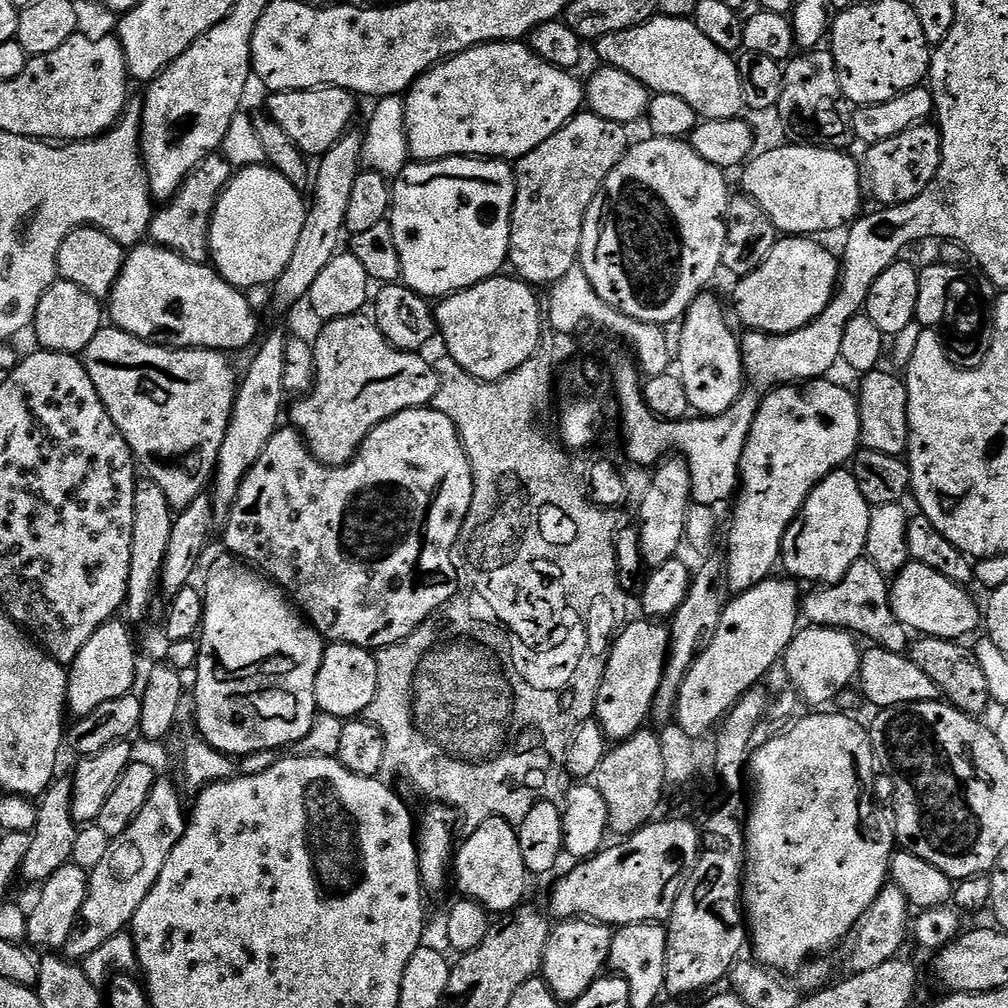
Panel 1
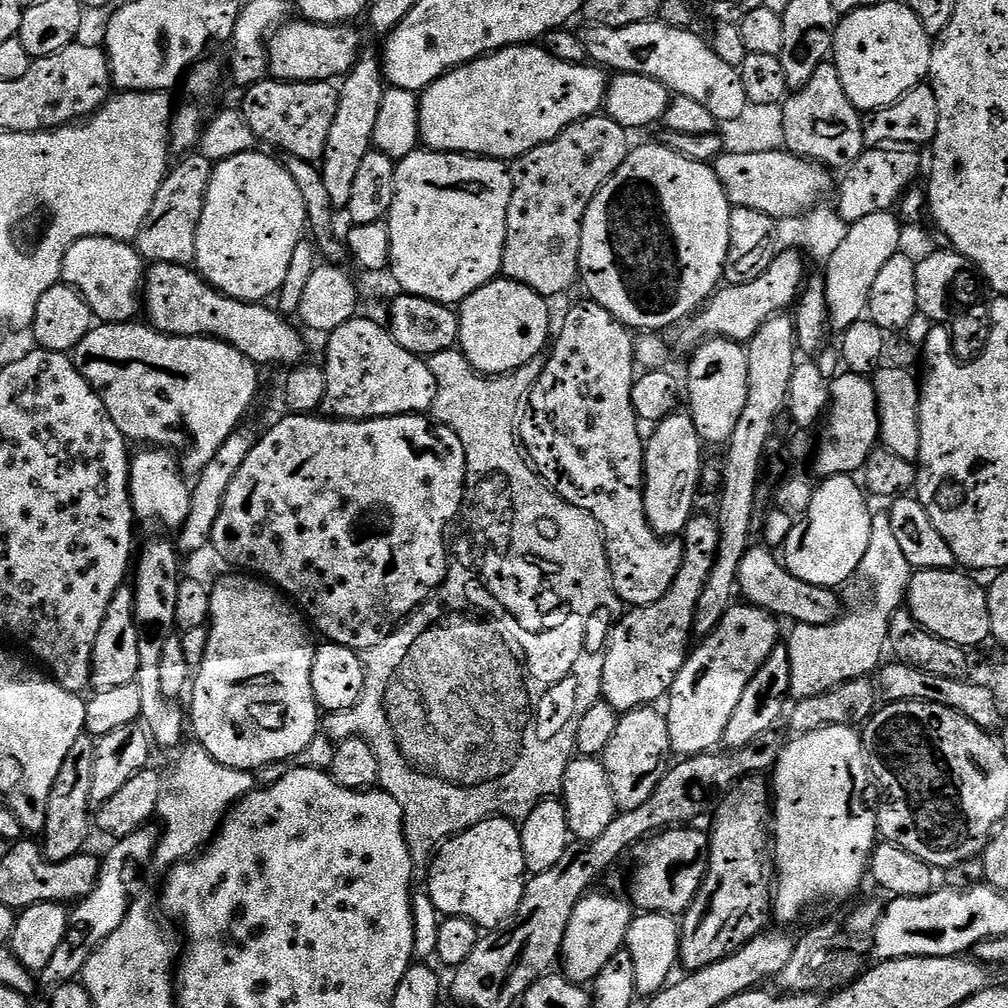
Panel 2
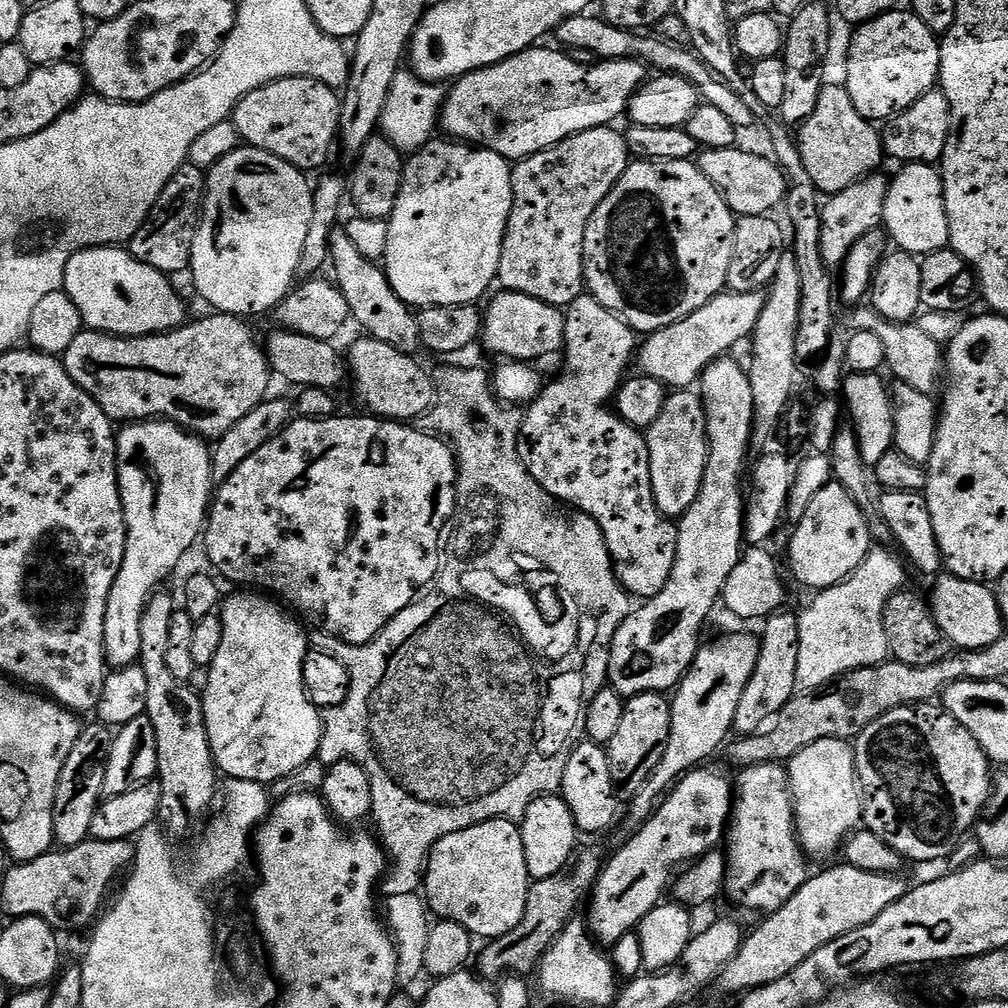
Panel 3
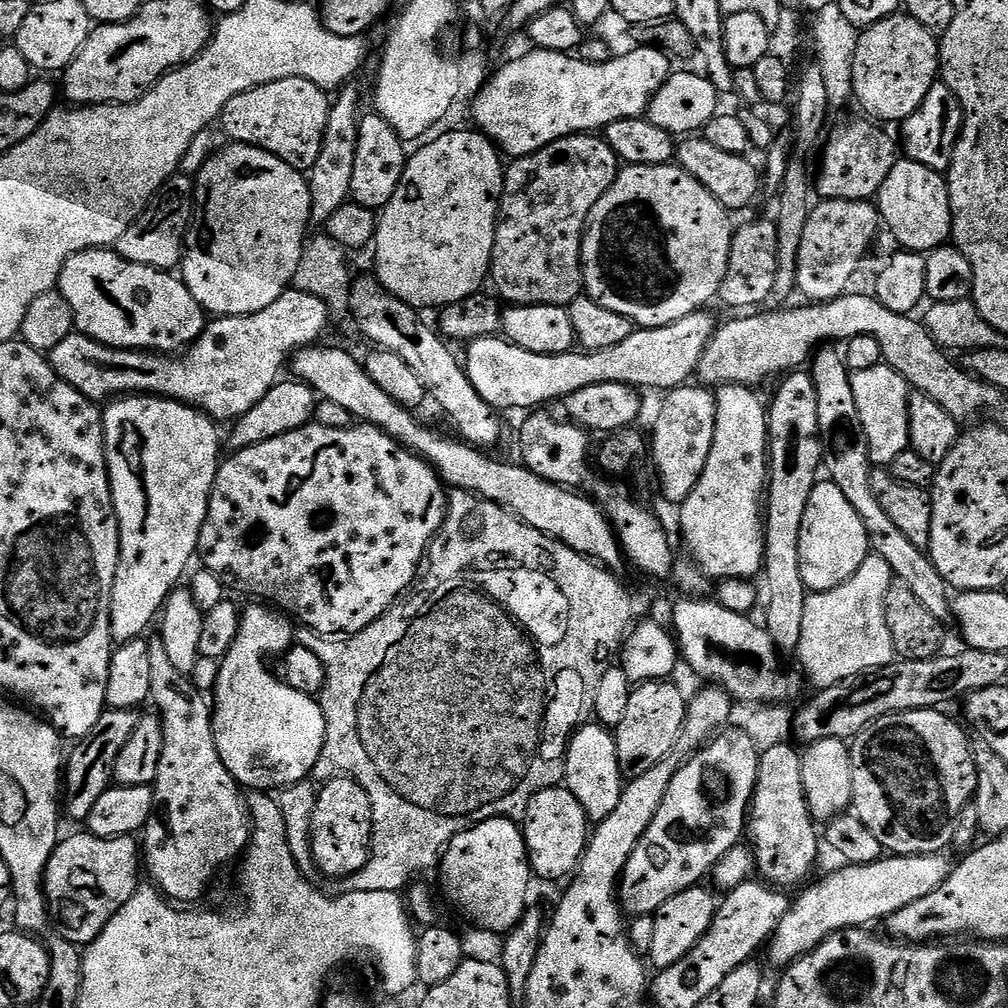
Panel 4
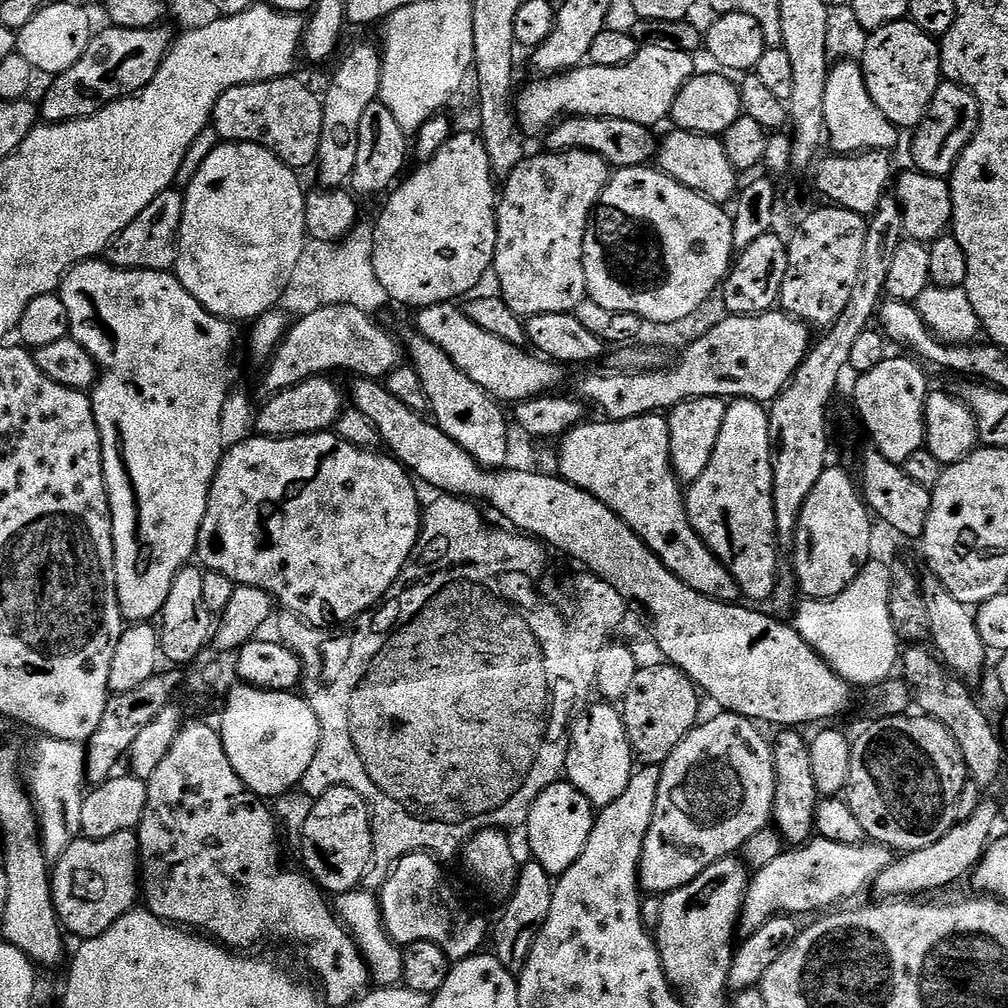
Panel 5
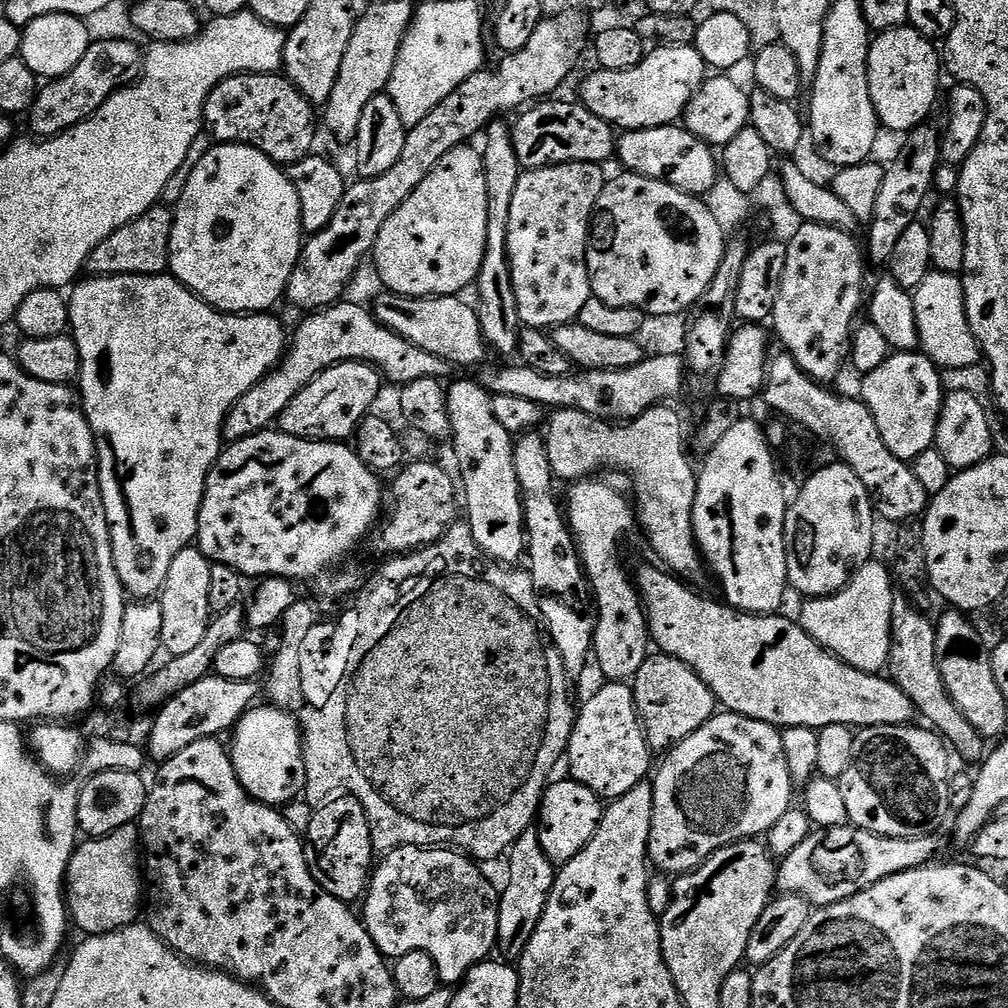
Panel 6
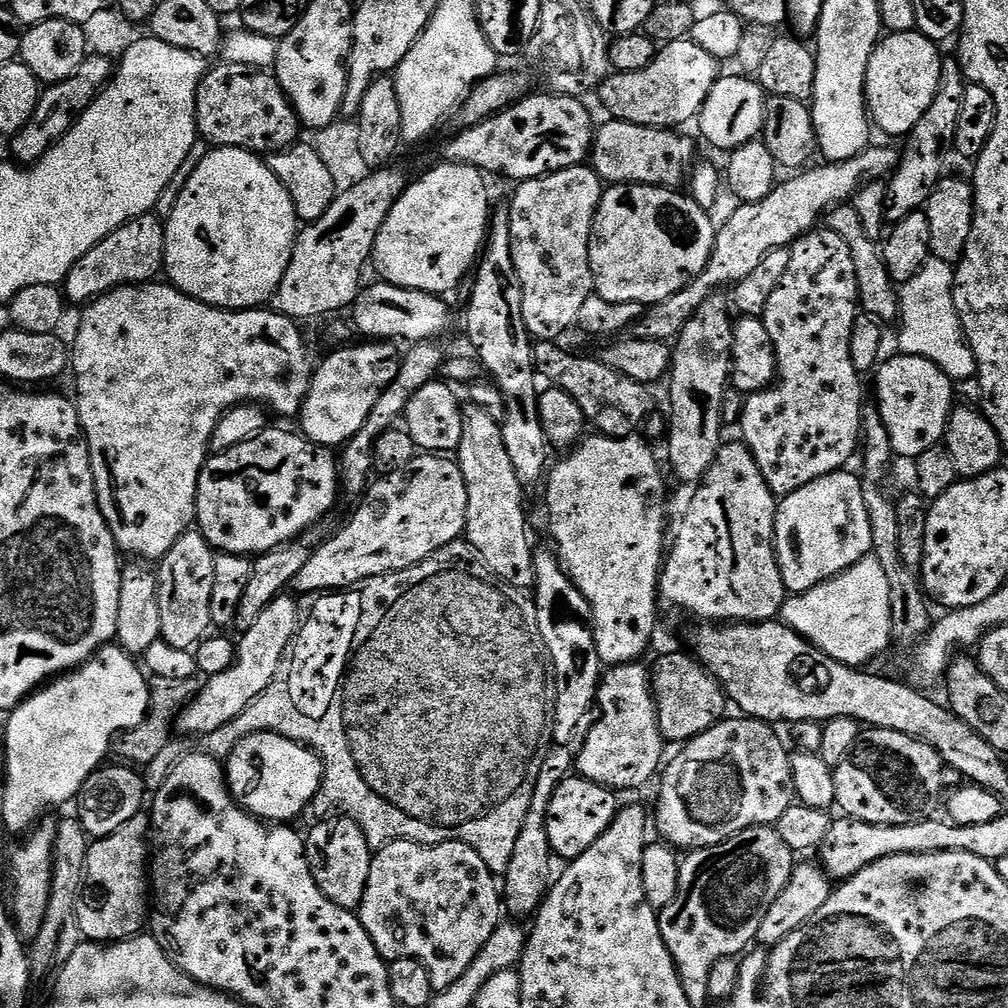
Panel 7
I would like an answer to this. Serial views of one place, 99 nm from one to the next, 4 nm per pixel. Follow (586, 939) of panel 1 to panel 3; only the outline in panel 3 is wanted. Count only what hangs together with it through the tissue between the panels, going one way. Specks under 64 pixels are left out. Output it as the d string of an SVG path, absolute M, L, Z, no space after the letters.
M701 766L685 775L667 793L666 799L657 807L656 811L639 825L640 833L632 836L620 852L607 857L604 871L600 879L596 881L595 888L590 893L590 905L592 909L586 915L586 924L591 935L601 945L613 946L623 938L624 935L639 929L641 922L654 910L657 904L665 899L664 891L669 891L674 880L674 871L683 869L706 855L725 839L728 821L732 815L732 801L734 799L734 784L731 779L720 776L716 768L712 766Z

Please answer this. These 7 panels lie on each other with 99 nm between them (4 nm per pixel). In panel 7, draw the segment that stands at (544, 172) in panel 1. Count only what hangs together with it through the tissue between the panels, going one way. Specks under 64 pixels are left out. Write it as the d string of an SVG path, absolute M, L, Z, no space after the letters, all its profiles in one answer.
M591 166L558 170L536 180L521 180L515 188L516 193L507 210L510 214L510 250L514 254L514 270L518 270L518 282L522 282L522 318L529 336L536 340L559 341L567 328L576 328L576 319L586 298L594 295L588 247L592 223L606 188Z

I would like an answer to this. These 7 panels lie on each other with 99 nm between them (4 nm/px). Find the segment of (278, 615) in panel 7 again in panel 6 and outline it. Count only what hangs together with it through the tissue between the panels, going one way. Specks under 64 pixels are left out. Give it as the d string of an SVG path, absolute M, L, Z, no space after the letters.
M215 674L204 676L194 686L186 686L177 696L172 696L160 707L152 720L152 732L146 745L146 752L156 762L174 758L178 750L194 746L199 740L219 737L219 732L235 729L244 713L257 703L257 685L250 680L227 680Z

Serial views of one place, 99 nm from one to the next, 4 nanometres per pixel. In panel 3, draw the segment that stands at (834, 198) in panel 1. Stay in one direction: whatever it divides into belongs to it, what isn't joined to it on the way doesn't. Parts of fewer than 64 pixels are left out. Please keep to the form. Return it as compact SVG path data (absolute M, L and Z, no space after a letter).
M735 146L705 148L699 153L698 167L706 178L710 178L712 185L728 203L728 209L737 217L766 216L785 203L788 182L775 159L760 158L758 154L748 154Z

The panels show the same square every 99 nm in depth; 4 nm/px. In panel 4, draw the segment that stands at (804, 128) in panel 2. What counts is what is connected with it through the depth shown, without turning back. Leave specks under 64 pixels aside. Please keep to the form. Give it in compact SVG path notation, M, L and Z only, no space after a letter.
M868 118L848 120L833 127L822 144L820 173L815 173L814 188L825 200L872 200L890 175L898 159L898 144L883 132L879 123Z

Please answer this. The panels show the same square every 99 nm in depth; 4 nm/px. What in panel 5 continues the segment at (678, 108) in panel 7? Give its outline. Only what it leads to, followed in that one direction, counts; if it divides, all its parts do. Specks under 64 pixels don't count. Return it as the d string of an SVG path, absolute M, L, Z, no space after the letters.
M645 43L619 68L607 68L588 62L558 76L536 78L533 84L519 89L516 115L520 118L521 128L528 134L547 133L561 118L570 116L626 118L626 122L638 122L652 128L671 117L672 107L682 86L686 86L686 82L697 71L692 60L695 60L693 53L684 52L667 43Z

